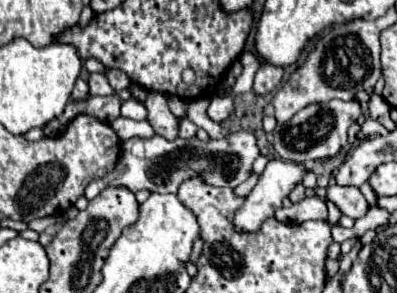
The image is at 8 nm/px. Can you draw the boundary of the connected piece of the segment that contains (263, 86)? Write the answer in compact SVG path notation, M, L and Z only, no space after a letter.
M263 64L255 74L255 84L253 84L255 92L269 94L271 90L275 90L281 84L281 76L283 76L281 68L271 66L271 64Z

